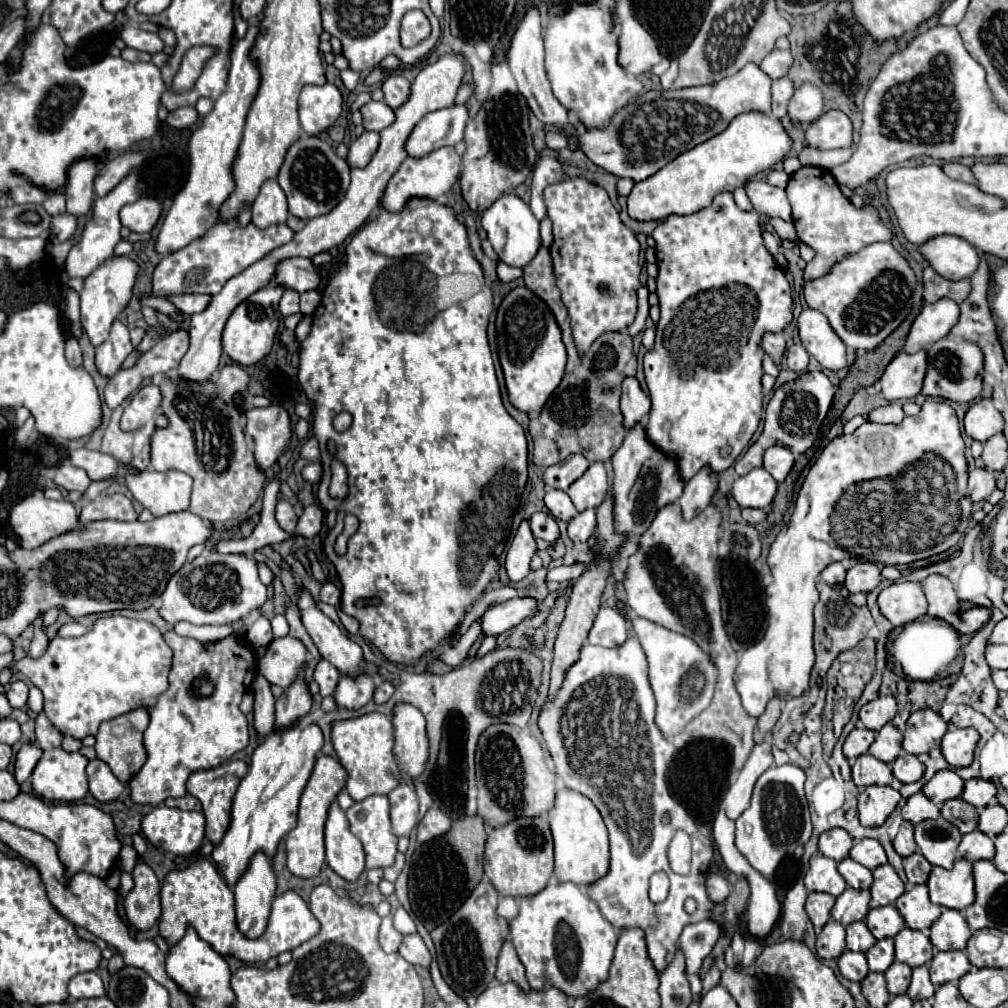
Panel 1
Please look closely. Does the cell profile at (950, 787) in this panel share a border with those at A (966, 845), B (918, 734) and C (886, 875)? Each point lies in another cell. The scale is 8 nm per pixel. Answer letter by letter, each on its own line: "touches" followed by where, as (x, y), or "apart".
A: apart
B: apart
C: apart

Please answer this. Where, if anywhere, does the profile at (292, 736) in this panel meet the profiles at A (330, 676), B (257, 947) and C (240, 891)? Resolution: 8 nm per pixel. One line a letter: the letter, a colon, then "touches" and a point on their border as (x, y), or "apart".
A: apart
B: touches (223, 878)
C: touches (248, 864)

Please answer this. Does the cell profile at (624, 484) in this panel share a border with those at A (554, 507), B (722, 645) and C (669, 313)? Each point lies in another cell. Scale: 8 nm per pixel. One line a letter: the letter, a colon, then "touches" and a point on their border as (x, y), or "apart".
A: apart
B: touches (654, 518)
C: touches (663, 453)

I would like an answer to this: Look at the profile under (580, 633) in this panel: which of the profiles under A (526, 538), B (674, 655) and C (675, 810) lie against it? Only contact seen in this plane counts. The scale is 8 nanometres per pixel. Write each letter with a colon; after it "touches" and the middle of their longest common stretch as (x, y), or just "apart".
A: apart
B: apart
C: touches (566, 671)

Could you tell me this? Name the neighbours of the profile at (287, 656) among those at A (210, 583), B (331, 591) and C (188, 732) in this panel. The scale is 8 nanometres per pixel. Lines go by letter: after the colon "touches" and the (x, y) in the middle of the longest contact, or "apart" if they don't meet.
A: apart
B: apart
C: touches (256, 665)

